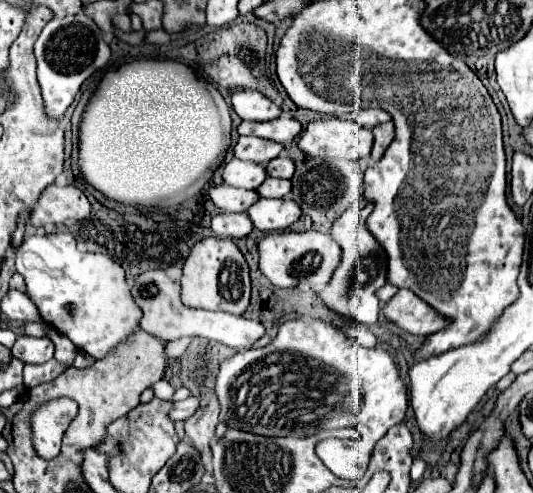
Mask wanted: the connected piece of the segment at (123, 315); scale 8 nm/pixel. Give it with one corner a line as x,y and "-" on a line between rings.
70,233
64,235
30,235
16,249
16,273
24,277
26,295
40,311
40,317
64,333
78,351
94,359
106,357
110,347
116,347
120,339
126,339
138,325
140,311
130,295
130,287
124,279
124,269
102,253
82,253
76,249
76,239

